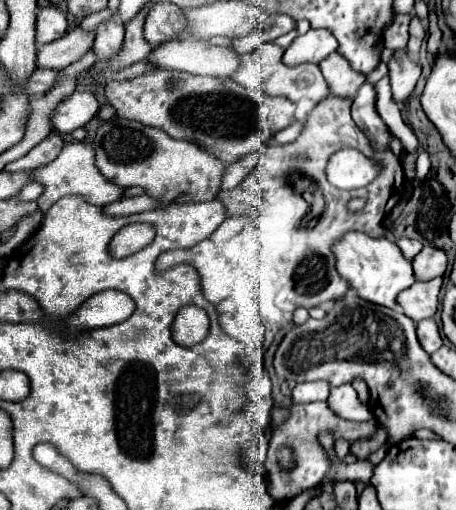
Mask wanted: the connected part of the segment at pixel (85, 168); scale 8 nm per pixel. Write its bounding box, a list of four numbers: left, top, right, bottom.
[34,141,124,211]

